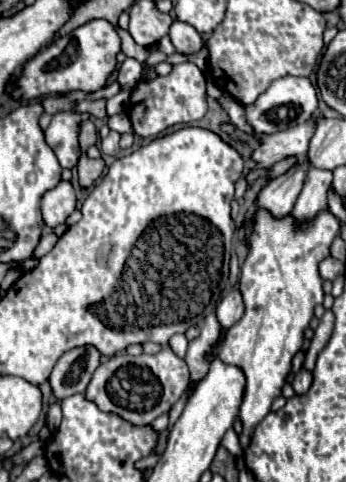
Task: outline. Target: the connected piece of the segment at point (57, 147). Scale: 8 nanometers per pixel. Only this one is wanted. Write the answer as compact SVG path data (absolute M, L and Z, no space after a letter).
M57 113L45 129L45 141L57 155L61 167L71 169L81 157L77 129L79 123L89 119L87 113Z

